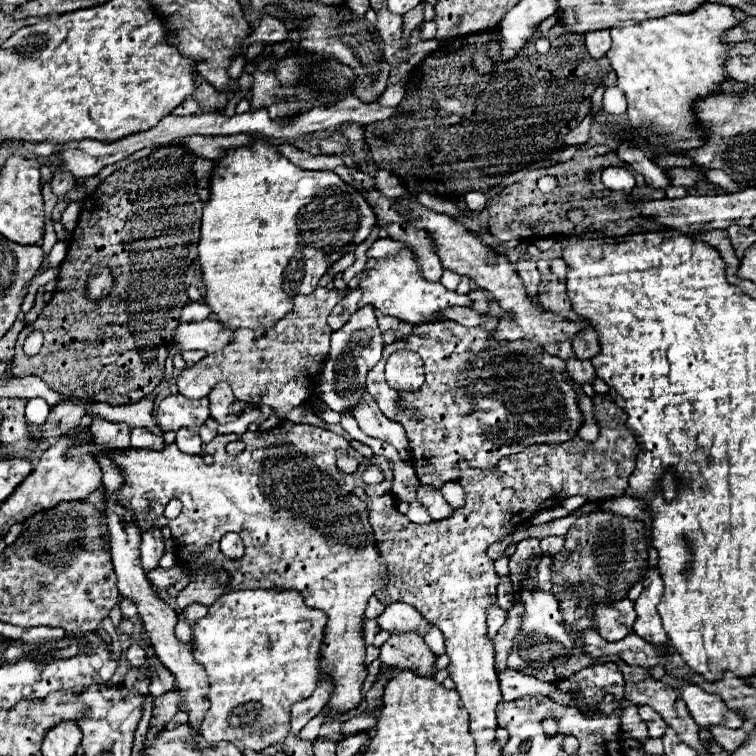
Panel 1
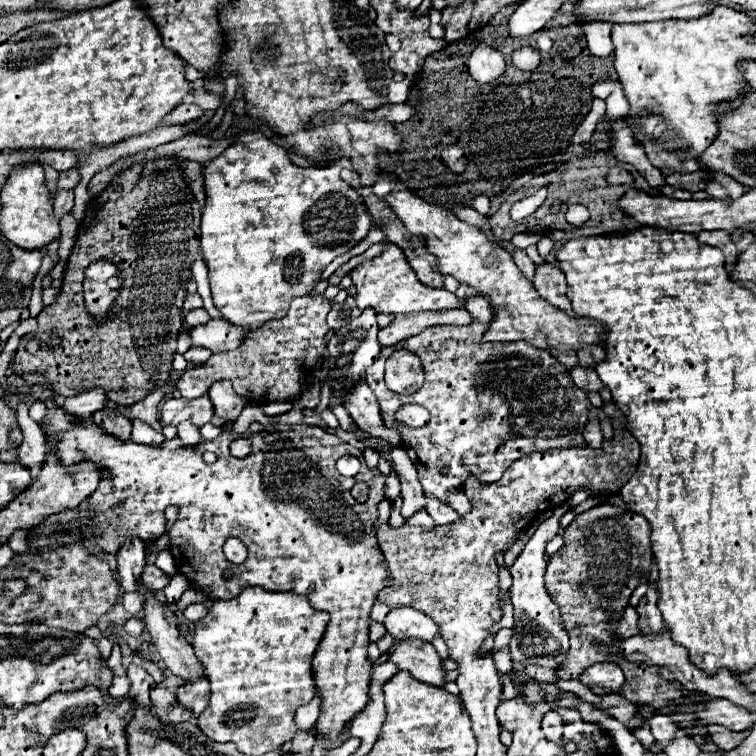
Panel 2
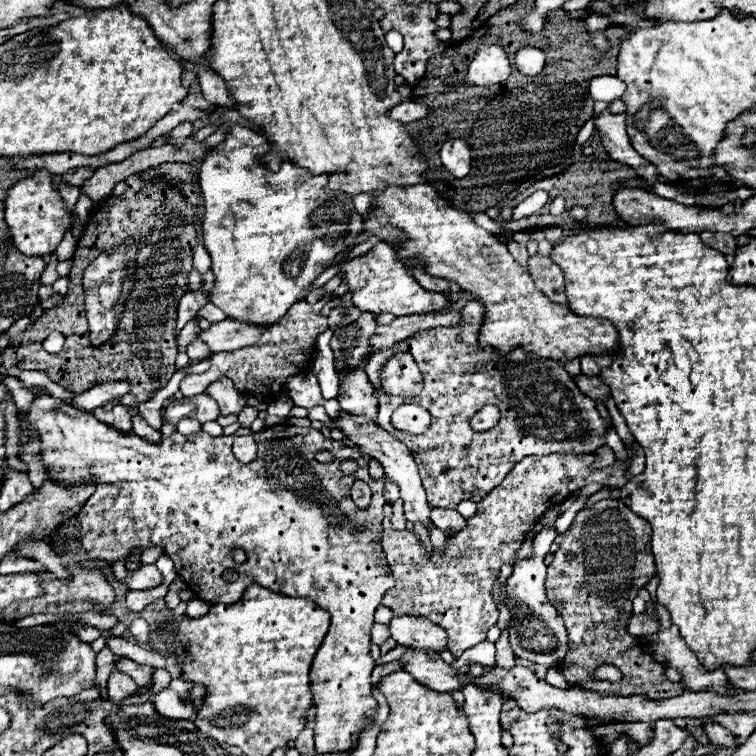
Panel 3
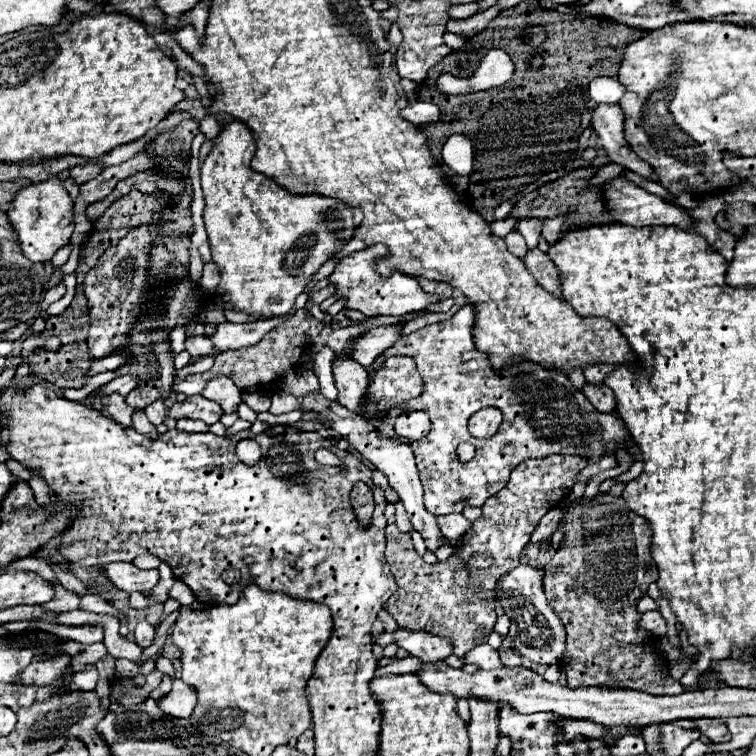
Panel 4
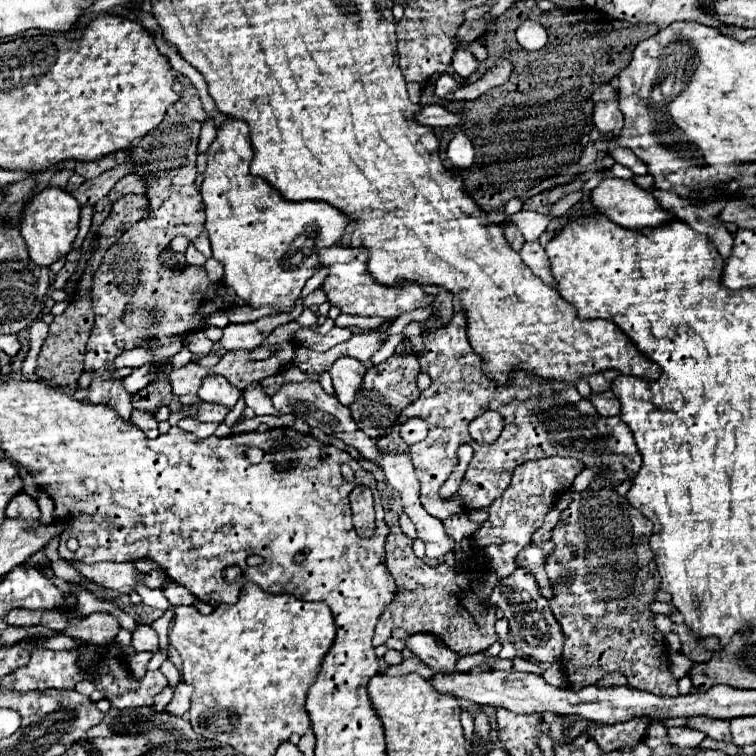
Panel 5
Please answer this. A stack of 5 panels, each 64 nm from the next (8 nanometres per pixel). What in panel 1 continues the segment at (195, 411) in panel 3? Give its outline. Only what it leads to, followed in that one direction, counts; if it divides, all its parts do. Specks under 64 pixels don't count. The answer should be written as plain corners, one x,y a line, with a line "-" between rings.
180,394
176,396
168,396
160,402
158,410
156,410
156,420
158,426
164,432
178,432
180,428
188,428
188,430
198,430
206,420
210,418
210,410
208,410
208,398
200,398
200,400
188,400

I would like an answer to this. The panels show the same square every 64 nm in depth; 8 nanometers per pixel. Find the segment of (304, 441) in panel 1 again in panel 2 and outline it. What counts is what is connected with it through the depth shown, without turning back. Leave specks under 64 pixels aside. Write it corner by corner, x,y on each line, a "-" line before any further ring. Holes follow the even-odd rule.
54,400
46,402
46,410
48,412
40,426
46,438
52,442
48,452
56,454
60,464
64,464
66,468
90,460
98,466
98,470
108,470
110,474
110,478
100,480
100,486
90,496
88,504
96,526
94,538
98,538
100,552
116,554
126,540
140,538
144,544
148,544
168,534
170,552
176,560
178,572
192,582
190,586
206,592
212,600
230,600
248,586
260,586
270,592
304,594
316,610
324,610
330,614
326,634
312,660
312,674
316,680
316,692
322,698
316,734
336,740
340,732
348,726
348,722
352,722
354,716
362,712
370,702
368,684
372,662
366,652
370,644
370,610
376,602
378,592
392,584
374,530
374,524
378,520
378,504
384,500
386,476
380,472
370,472
364,462
362,470
354,478
338,474
336,460
346,454
362,456
362,450
348,442
342,442
338,436
328,434
318,426
286,424
280,428
264,428
258,434
246,432
252,440
254,450
248,458
242,460
234,458
228,452
232,434
222,432
218,438
212,440
210,446
216,454
216,462
206,464
202,452
206,450
204,446
208,446
210,440
200,440
196,448
182,446
178,438
166,440
160,446
144,446
136,444
134,440
124,442
116,436
110,436
96,424
80,424
74,414
64,412
-
354,482
366,482
370,486
370,496
366,504
360,504
350,496
350,488
354,486
-
168,506
176,506
180,510
178,520
172,526
166,524
164,518
164,510
-
232,536
240,538
248,548
248,558
240,566
228,562
222,552
224,542

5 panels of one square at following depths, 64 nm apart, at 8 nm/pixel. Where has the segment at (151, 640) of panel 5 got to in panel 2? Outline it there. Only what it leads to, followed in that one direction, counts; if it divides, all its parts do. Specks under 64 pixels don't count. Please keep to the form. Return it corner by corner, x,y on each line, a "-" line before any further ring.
130,618
128,622
126,622
126,632
130,634
130,636
134,636
134,638
138,638
138,636
142,636
144,634
144,630
146,630
146,626
144,626
144,622
142,620
138,620
138,618

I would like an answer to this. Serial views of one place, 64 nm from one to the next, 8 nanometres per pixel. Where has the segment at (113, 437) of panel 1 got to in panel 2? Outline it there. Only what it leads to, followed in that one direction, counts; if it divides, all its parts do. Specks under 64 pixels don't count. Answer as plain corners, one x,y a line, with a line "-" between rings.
106,404
102,410
98,410
92,420
104,428
104,432
112,434
112,436
120,436
120,440
128,440
130,438
130,430
132,430
132,422
120,414
116,410
114,404

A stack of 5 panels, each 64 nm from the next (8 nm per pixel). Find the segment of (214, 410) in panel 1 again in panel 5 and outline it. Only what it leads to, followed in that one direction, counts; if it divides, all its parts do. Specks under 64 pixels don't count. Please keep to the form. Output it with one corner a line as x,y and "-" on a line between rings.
208,376
208,378
204,378
204,382
198,390
198,396
204,402
222,404
222,406
232,408
240,398
240,390
232,388
232,384
228,384
228,380
224,380
222,376

